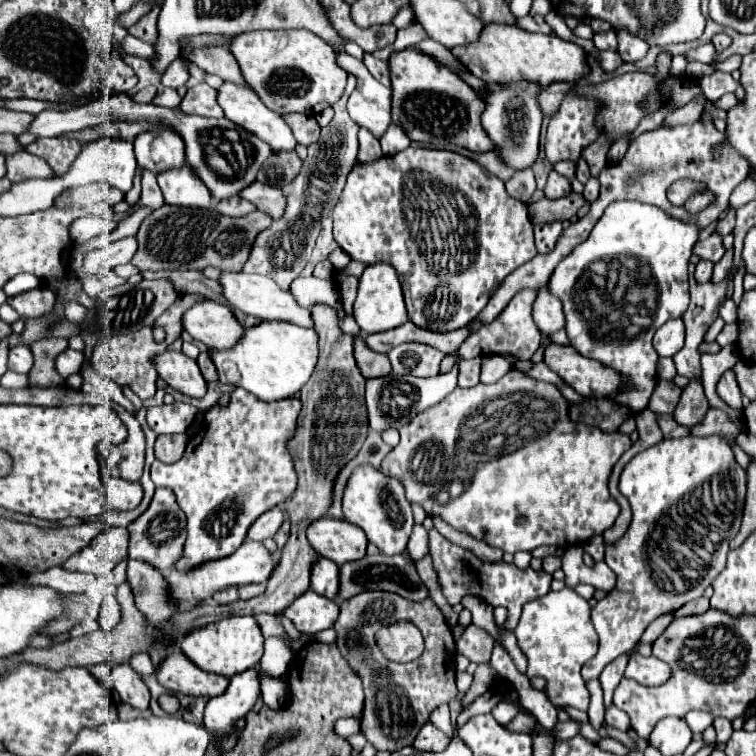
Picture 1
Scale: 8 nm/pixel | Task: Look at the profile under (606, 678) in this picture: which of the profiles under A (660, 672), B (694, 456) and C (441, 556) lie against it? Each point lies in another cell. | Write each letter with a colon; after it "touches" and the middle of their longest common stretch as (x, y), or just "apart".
A: touches (625, 667)
B: touches (610, 662)
C: apart

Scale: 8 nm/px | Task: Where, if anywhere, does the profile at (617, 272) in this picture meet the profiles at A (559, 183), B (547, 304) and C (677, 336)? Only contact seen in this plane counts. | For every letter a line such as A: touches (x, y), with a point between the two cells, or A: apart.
A: apart
B: touches (561, 304)
C: touches (655, 333)

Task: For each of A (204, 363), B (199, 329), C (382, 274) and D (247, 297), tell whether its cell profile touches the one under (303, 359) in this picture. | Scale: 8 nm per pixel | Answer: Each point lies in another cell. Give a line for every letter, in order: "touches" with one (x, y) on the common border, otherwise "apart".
A: touches (214, 365)
B: touches (229, 347)
C: apart
D: touches (288, 321)

